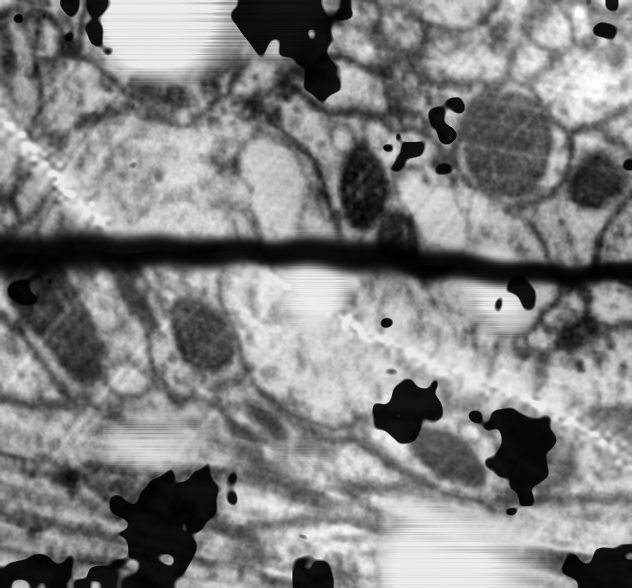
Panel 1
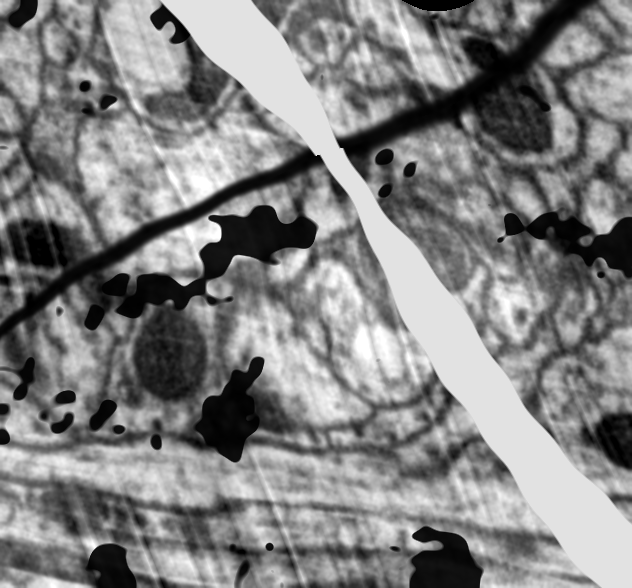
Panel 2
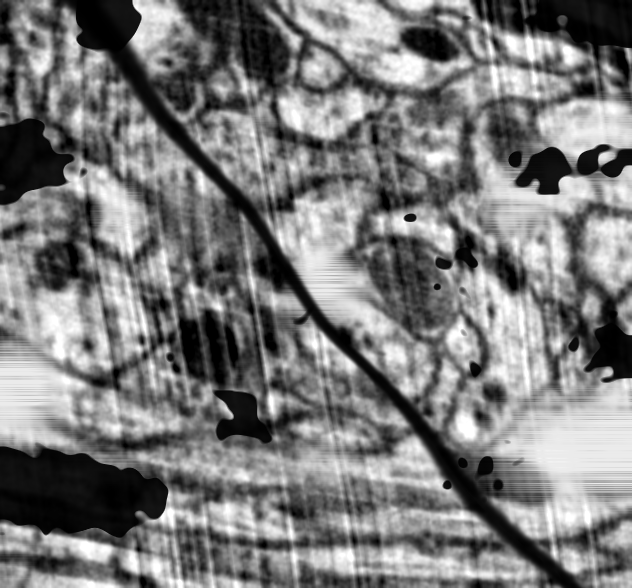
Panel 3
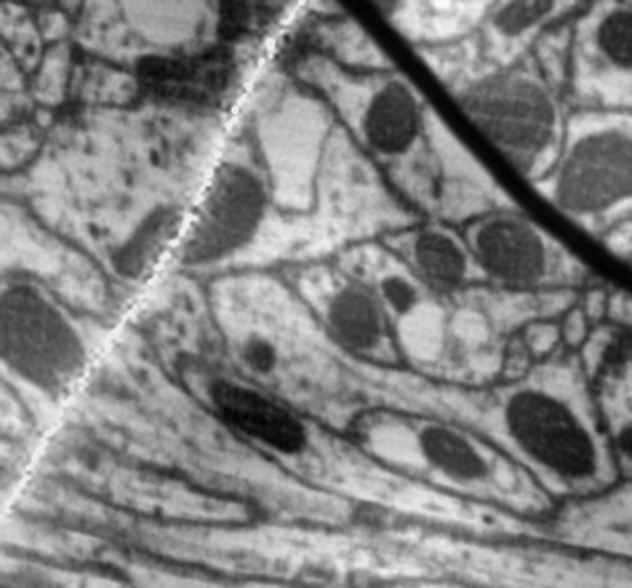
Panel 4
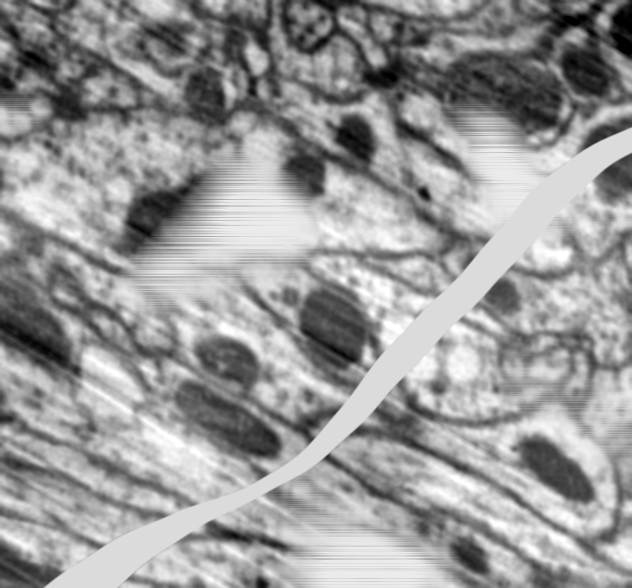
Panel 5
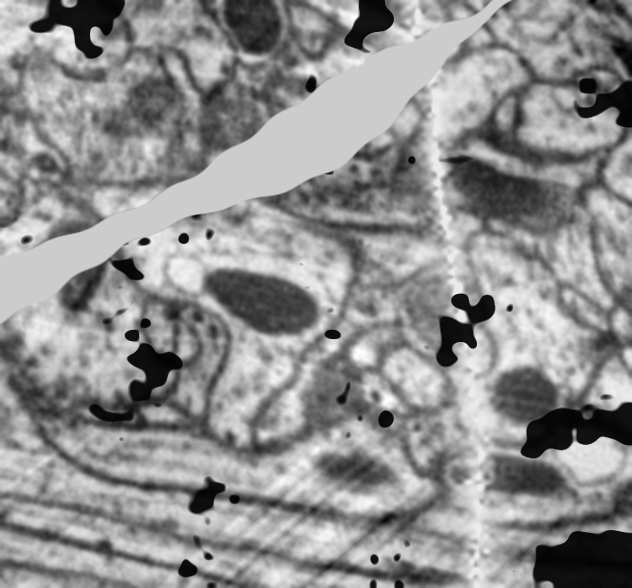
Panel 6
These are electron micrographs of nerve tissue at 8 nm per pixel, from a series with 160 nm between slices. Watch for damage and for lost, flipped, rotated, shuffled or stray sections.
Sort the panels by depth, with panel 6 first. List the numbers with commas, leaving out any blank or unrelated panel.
6, 3, 2, 1, 4, 5

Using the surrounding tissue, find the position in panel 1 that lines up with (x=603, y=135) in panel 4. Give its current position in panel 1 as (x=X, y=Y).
(x=604, y=142)

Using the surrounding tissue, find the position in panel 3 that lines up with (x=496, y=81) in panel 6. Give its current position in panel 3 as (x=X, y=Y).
(x=486, y=96)

